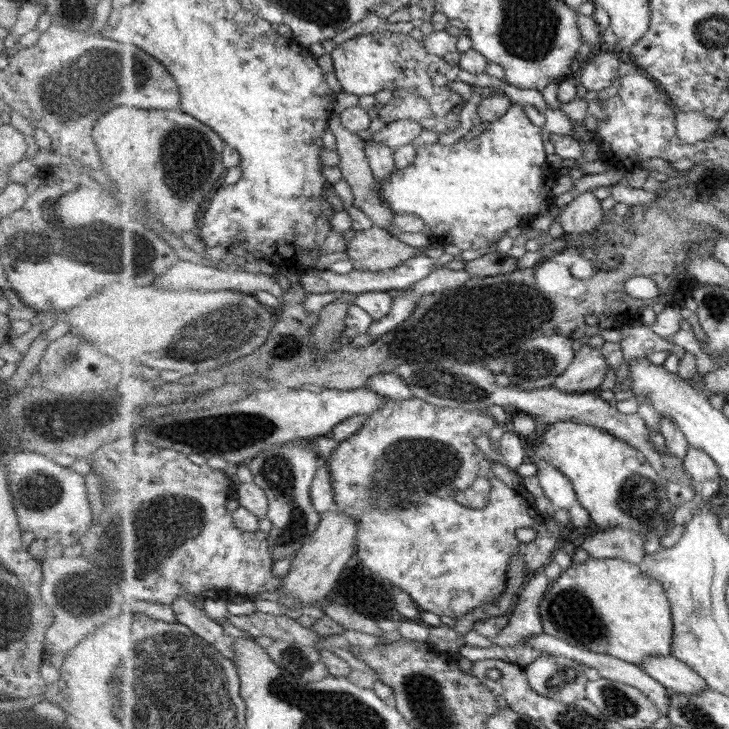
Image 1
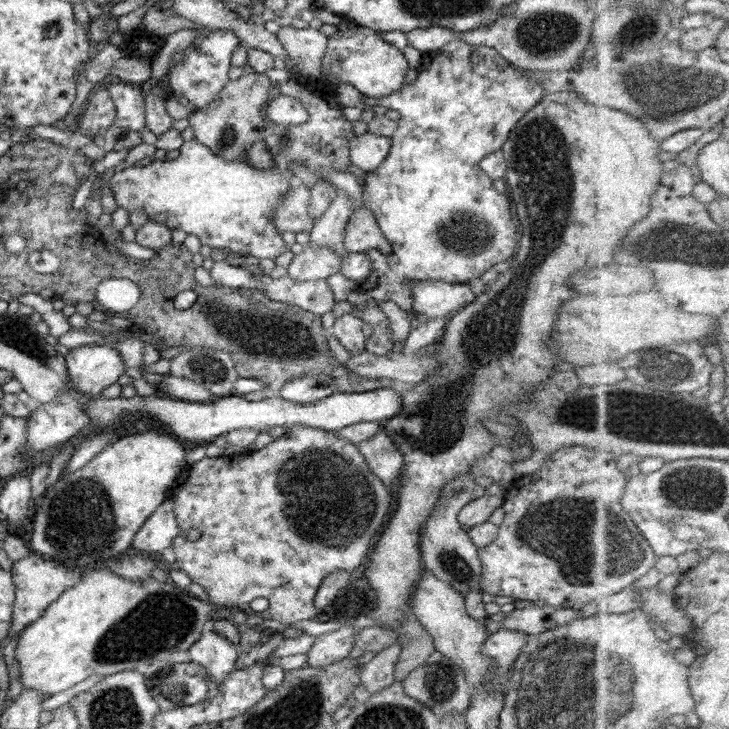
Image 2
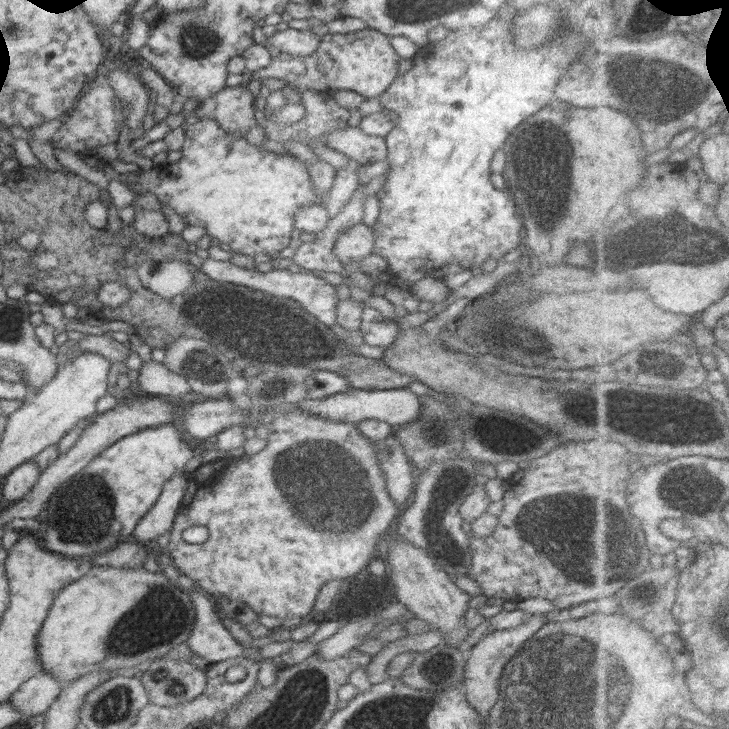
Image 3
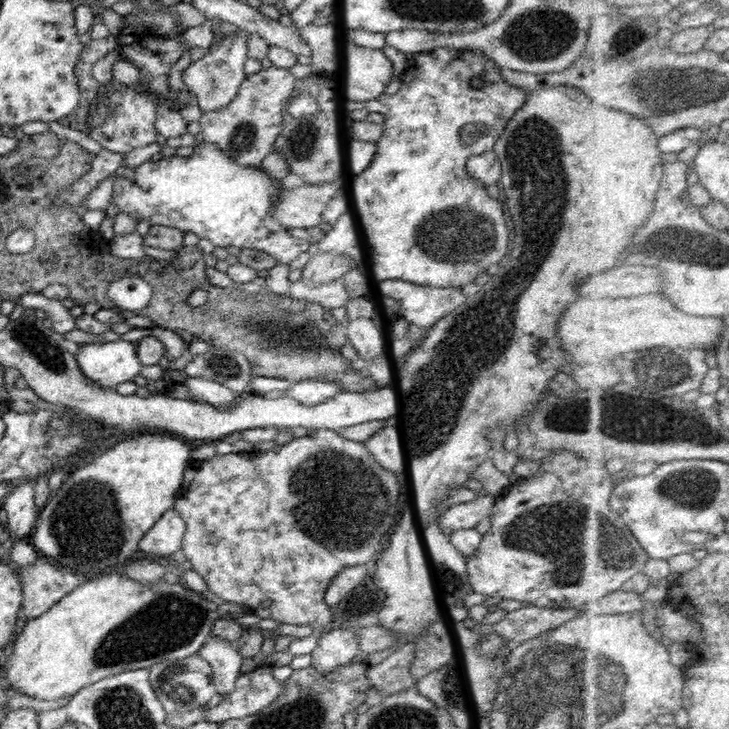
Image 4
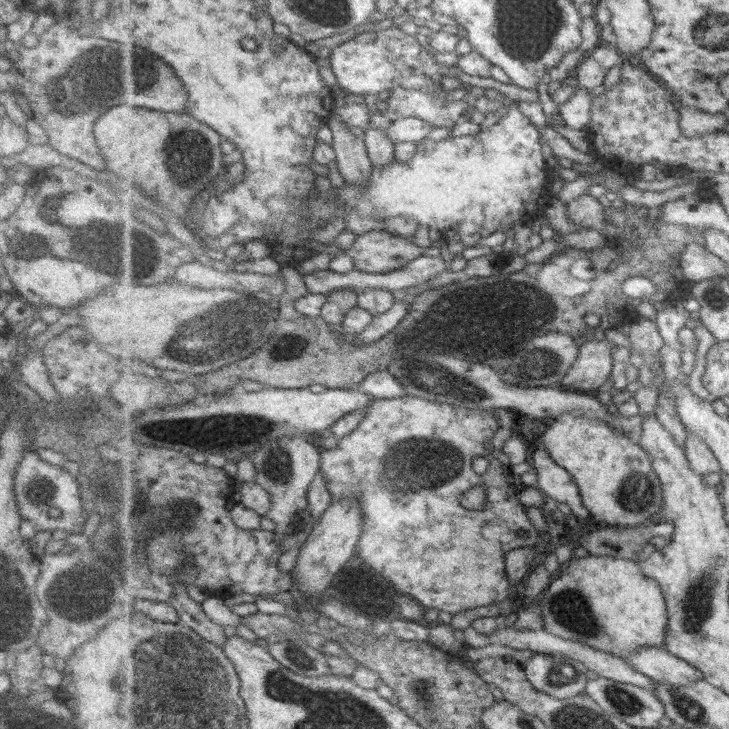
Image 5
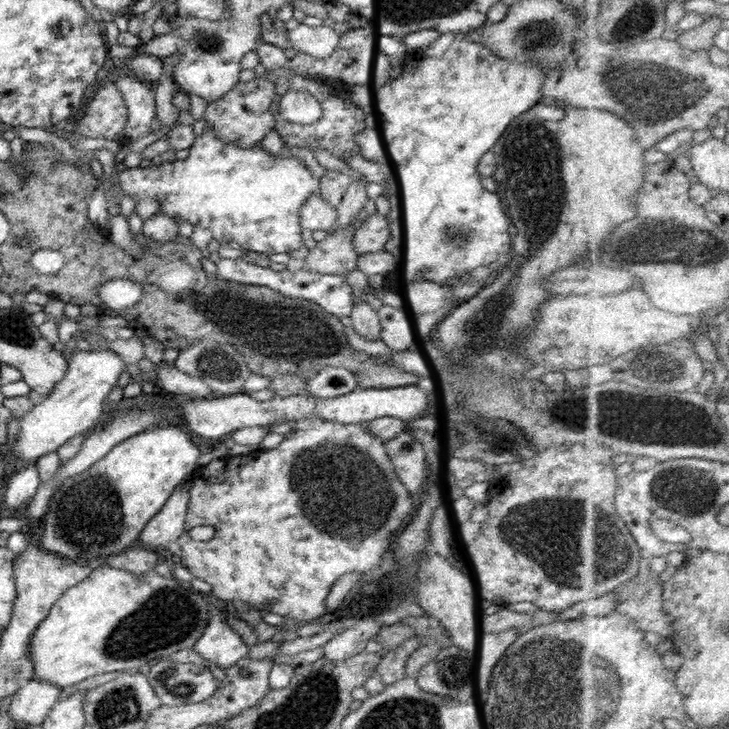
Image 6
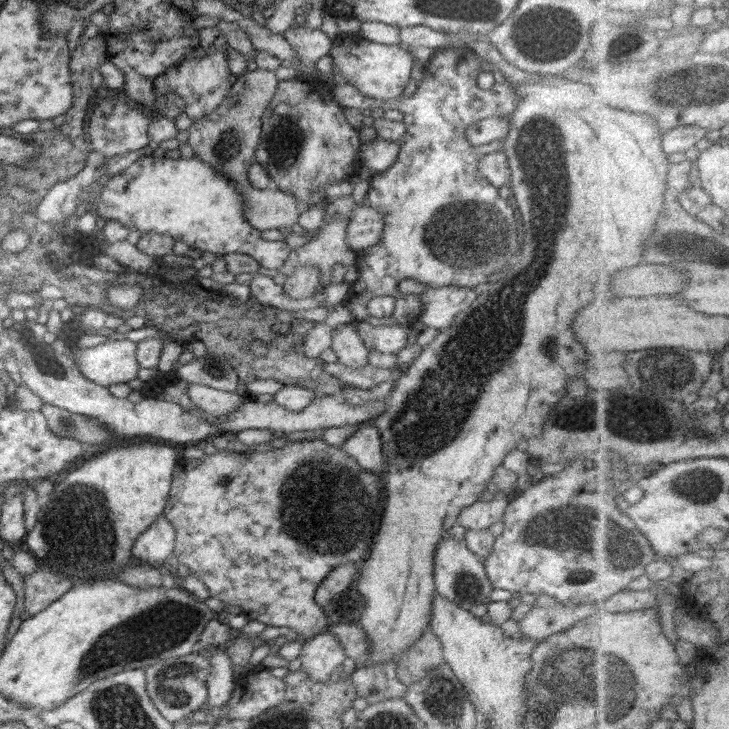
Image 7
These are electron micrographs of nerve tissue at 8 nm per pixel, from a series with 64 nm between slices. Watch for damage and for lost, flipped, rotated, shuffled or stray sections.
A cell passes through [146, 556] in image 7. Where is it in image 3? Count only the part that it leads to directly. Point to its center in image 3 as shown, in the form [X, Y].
[159, 520]

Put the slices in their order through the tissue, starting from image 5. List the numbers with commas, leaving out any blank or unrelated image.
5, 1, 3, 6, 2, 4, 7

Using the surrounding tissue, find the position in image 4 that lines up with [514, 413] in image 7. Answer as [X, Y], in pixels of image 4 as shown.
[505, 415]

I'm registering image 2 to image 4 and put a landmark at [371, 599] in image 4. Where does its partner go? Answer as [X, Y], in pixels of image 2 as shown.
[358, 601]

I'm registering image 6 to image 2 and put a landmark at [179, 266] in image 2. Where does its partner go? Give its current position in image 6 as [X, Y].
[187, 265]

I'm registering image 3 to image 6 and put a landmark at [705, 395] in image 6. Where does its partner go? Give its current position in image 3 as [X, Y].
[711, 394]

